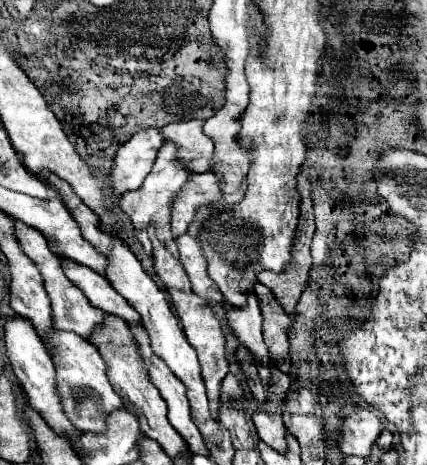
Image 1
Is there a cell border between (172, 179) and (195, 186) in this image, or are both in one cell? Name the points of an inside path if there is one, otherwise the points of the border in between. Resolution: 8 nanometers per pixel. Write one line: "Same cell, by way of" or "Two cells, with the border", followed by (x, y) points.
Two cells, with the border (175, 238), (171, 234), (170, 229), (172, 201), (175, 200), (175, 196), (183, 188), (184, 183), (186, 183), (188, 177), (191, 177), (191, 174)

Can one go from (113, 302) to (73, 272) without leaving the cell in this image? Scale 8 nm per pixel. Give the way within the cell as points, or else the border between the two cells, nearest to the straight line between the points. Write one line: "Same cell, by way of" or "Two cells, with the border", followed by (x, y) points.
Same cell, by way of (110, 303)

